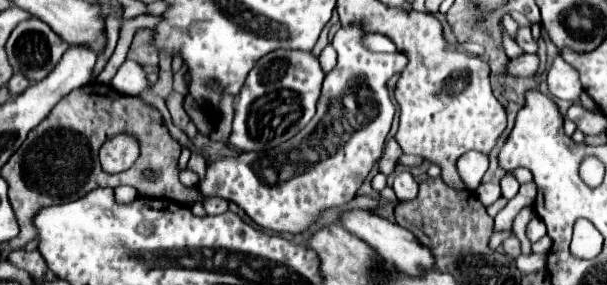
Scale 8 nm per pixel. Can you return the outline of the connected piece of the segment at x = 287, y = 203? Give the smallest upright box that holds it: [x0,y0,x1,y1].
[196,23,408,233]

